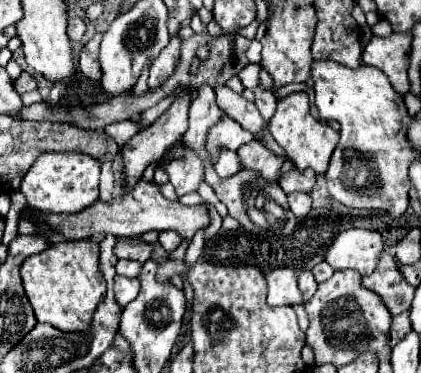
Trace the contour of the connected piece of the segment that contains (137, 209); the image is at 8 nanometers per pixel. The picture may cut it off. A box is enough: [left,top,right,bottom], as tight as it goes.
[21,153,211,239]

